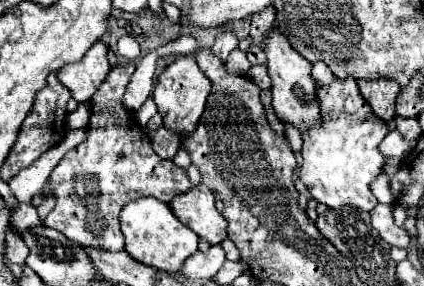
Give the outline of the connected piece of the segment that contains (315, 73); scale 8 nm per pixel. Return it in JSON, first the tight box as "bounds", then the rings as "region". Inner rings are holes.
{"bounds":[312,63,332,85],"region":[[[314,63],[312,65],[312,77],[320,83],[320,85],[330,85],[332,83],[332,71],[326,63]]]}

